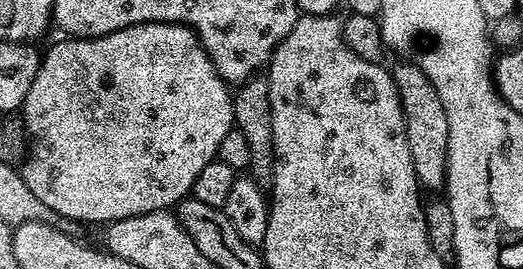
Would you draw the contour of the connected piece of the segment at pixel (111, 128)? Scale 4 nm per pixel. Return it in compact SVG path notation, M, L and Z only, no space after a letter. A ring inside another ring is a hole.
M141 22L135 26L129 26L128 28L120 28L116 32L105 34L99 38L67 37L62 41L66 42L54 42L47 50L44 50L42 54L42 63L36 72L36 80L32 80L32 88L28 88L28 96L22 102L20 117L22 121L26 123L26 132L28 135L28 153L26 161L23 162L20 167L20 173L24 180L24 184L28 184L28 189L39 198L40 204L47 206L51 215L58 217L59 214L60 217L71 218L74 222L102 222L101 224L109 224L112 222L119 222L125 218L131 218L132 216L140 216L148 212L156 212L157 210L170 210L171 208L177 207L178 203L193 191L194 185L196 184L196 176L200 176L200 172L209 162L213 162L217 159L218 149L220 148L220 143L224 141L224 136L228 136L228 132L235 129L234 100L231 87L219 76L218 70L212 64L210 57L206 54L206 49L203 48L202 43L198 41L198 35L195 34L189 26L182 25L181 22Z

